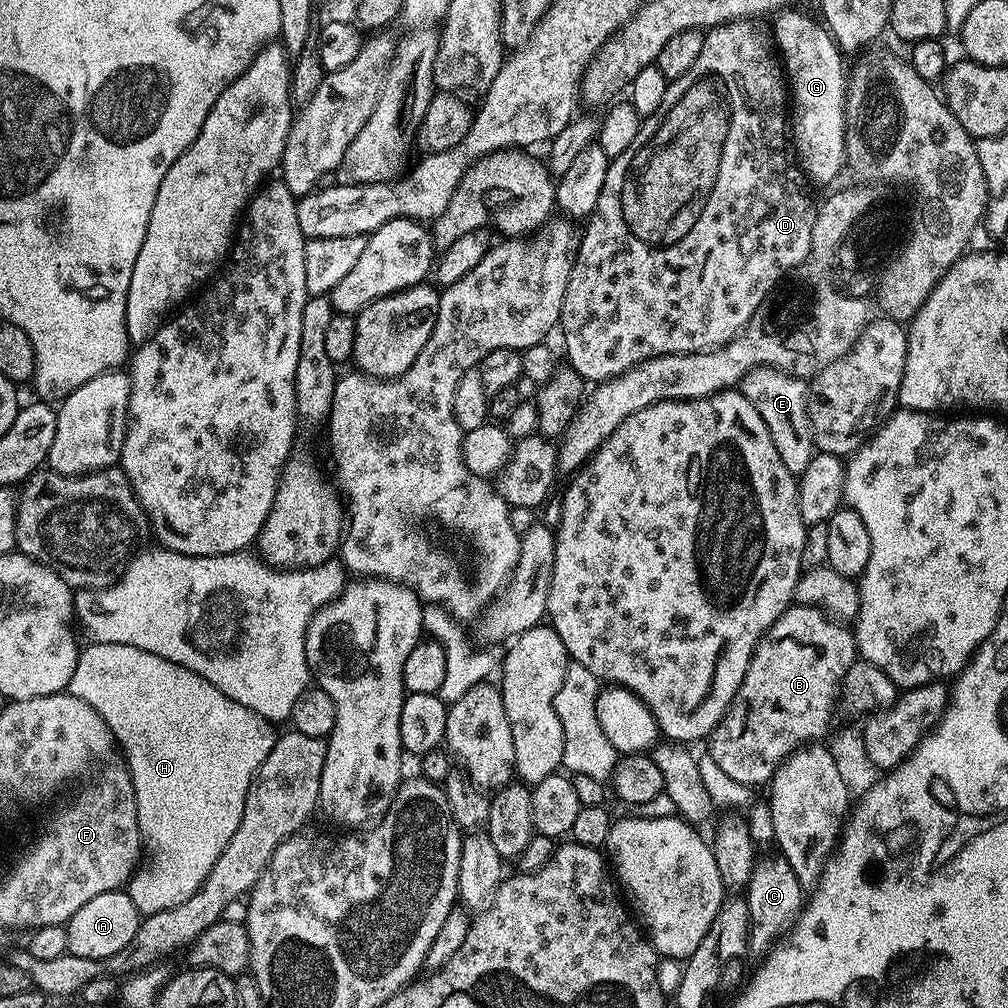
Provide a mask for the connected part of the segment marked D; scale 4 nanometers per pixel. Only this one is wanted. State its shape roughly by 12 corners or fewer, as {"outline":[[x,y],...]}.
{"outline":[[707,29],[611,157],[558,325],[586,382],[721,348],[813,255],[790,88]]}

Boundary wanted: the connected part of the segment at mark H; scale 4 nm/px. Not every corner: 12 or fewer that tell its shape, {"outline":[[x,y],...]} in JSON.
{"outline":[[138,646],[66,688],[127,759],[152,861],[141,917],[182,906],[242,822],[278,732]]}

